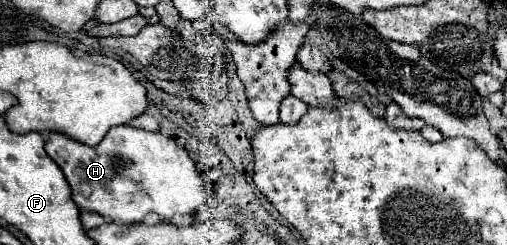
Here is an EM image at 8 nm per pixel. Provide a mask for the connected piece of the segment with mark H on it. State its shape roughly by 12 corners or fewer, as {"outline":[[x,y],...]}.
{"outline":[[48,134],[72,200],[120,224],[196,212],[212,186],[172,138]]}

